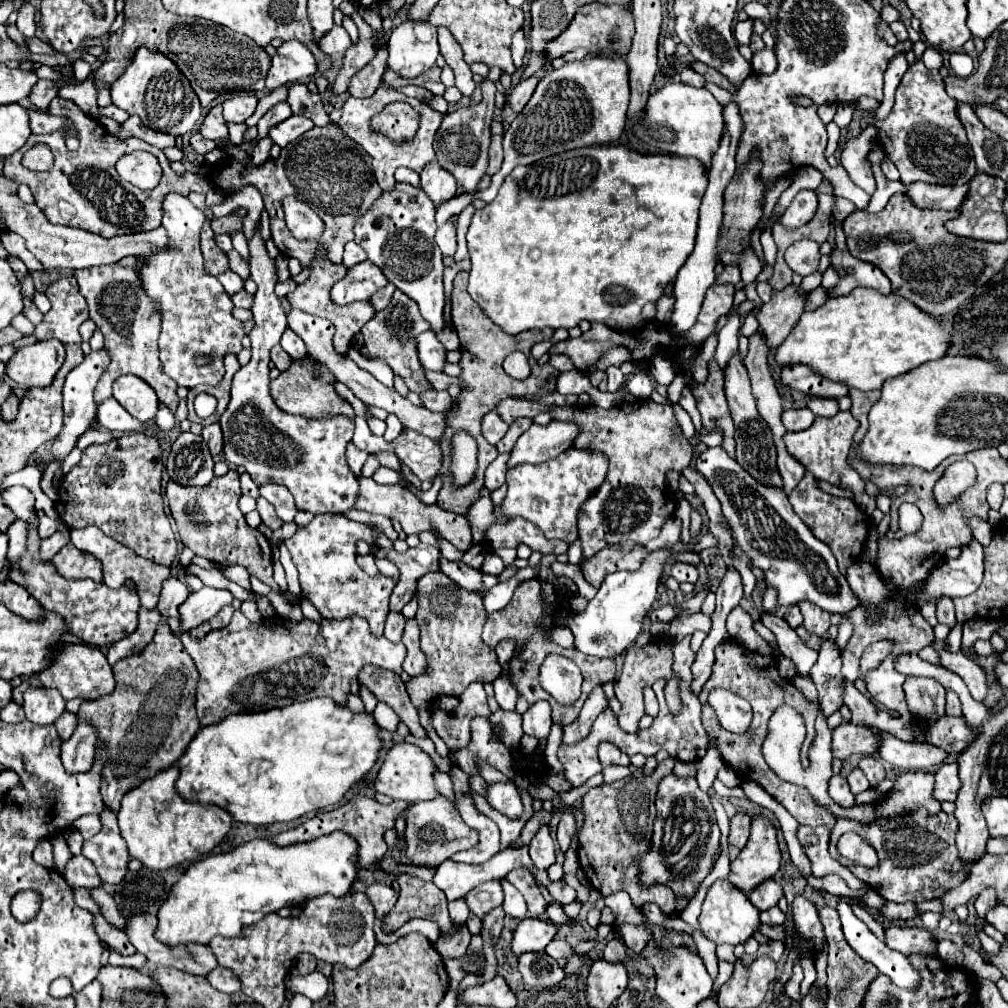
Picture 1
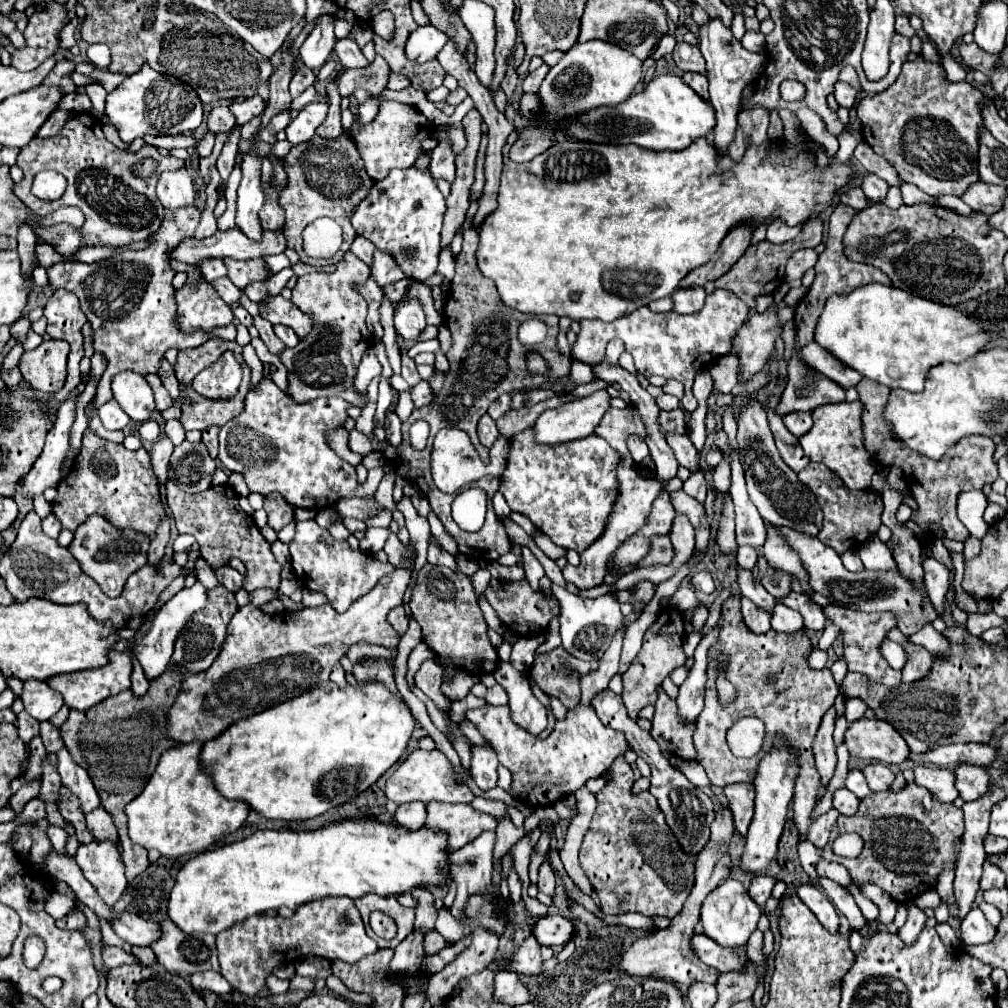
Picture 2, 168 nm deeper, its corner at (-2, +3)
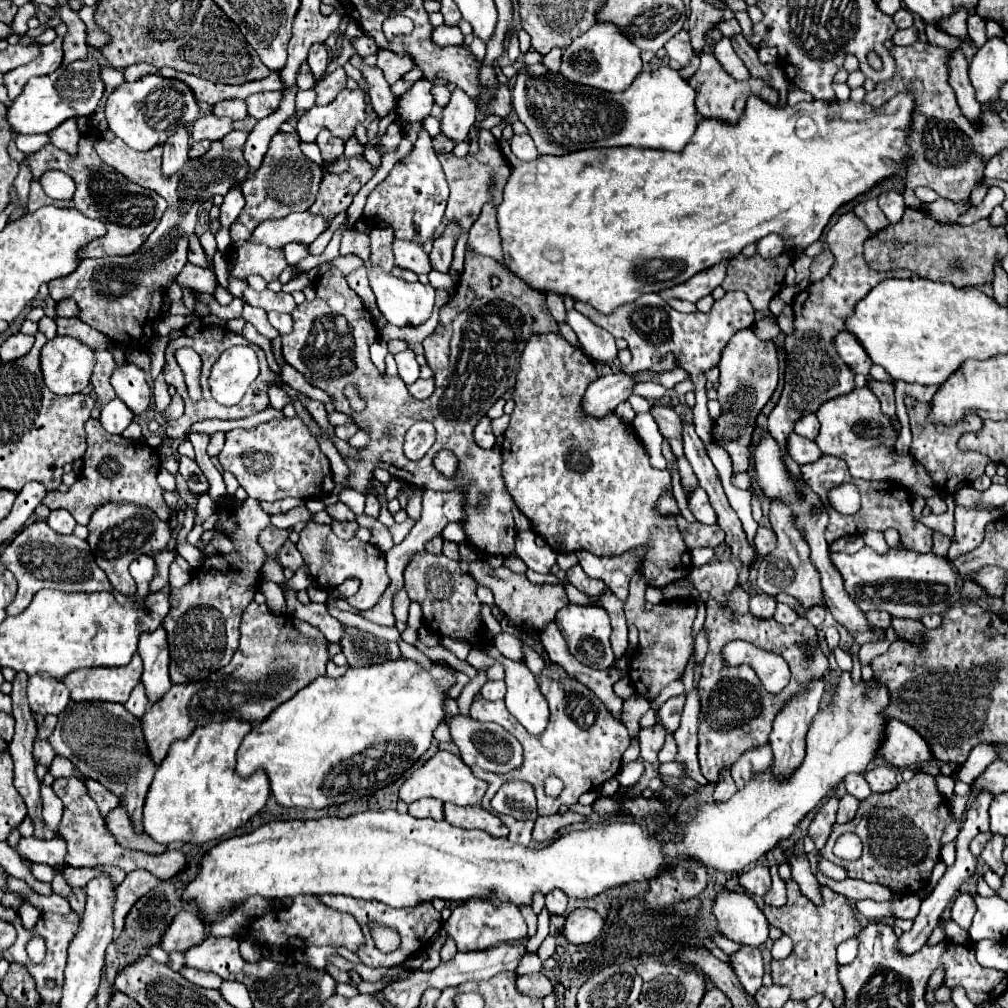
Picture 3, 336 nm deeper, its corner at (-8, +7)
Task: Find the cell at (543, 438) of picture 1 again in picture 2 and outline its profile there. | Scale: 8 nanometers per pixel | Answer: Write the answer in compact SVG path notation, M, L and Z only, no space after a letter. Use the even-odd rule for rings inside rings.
M602 389L588 397L574 399L558 409L544 411L532 427L534 441L540 441L540 445L560 445L588 437L594 433L608 407L610 395Z

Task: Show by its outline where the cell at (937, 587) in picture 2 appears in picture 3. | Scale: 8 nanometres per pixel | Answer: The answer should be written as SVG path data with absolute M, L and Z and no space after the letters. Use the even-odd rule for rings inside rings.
M934 531L934 549L932 549L932 553L940 555L940 557L946 557L948 547L950 547L950 537L940 533L940 531Z

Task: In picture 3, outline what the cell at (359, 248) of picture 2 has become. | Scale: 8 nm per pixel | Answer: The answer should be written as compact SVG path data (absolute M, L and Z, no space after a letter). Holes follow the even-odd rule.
M374 227L370 231L370 261L374 265L380 265L384 271L394 269L394 253L392 253L392 241L394 241L392 227Z

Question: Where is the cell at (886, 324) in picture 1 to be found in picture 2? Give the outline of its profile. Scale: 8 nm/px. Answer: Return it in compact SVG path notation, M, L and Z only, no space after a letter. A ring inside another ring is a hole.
M870 283L848 295L828 297L816 323L814 341L862 377L890 389L918 393L924 389L924 377L930 367L944 361L962 363L988 343L988 335L956 307L932 303L896 287Z

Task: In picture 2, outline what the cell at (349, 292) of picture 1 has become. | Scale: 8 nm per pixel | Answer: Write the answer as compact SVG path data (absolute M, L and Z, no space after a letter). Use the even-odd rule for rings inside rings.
M374 251L374 259L372 259L372 279L384 287L388 283L394 283L398 279L404 279L406 275L402 273L402 269L396 265L396 261L384 253L384 251Z

